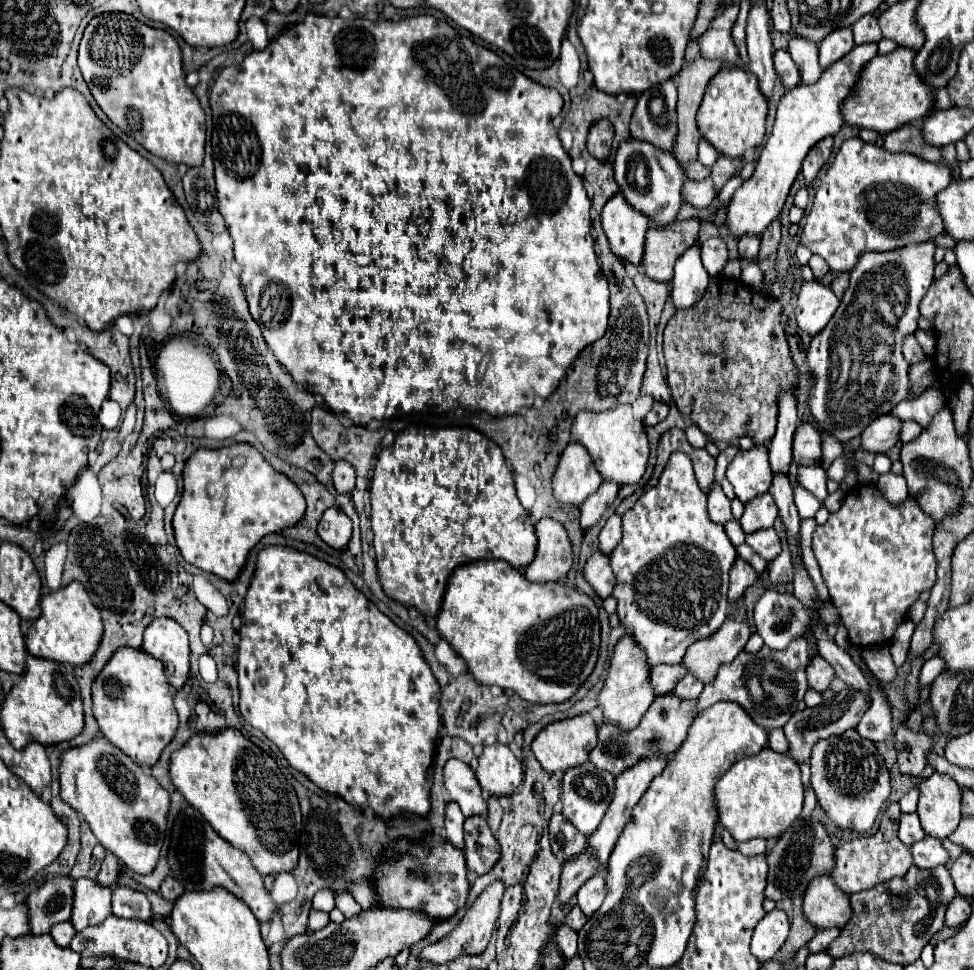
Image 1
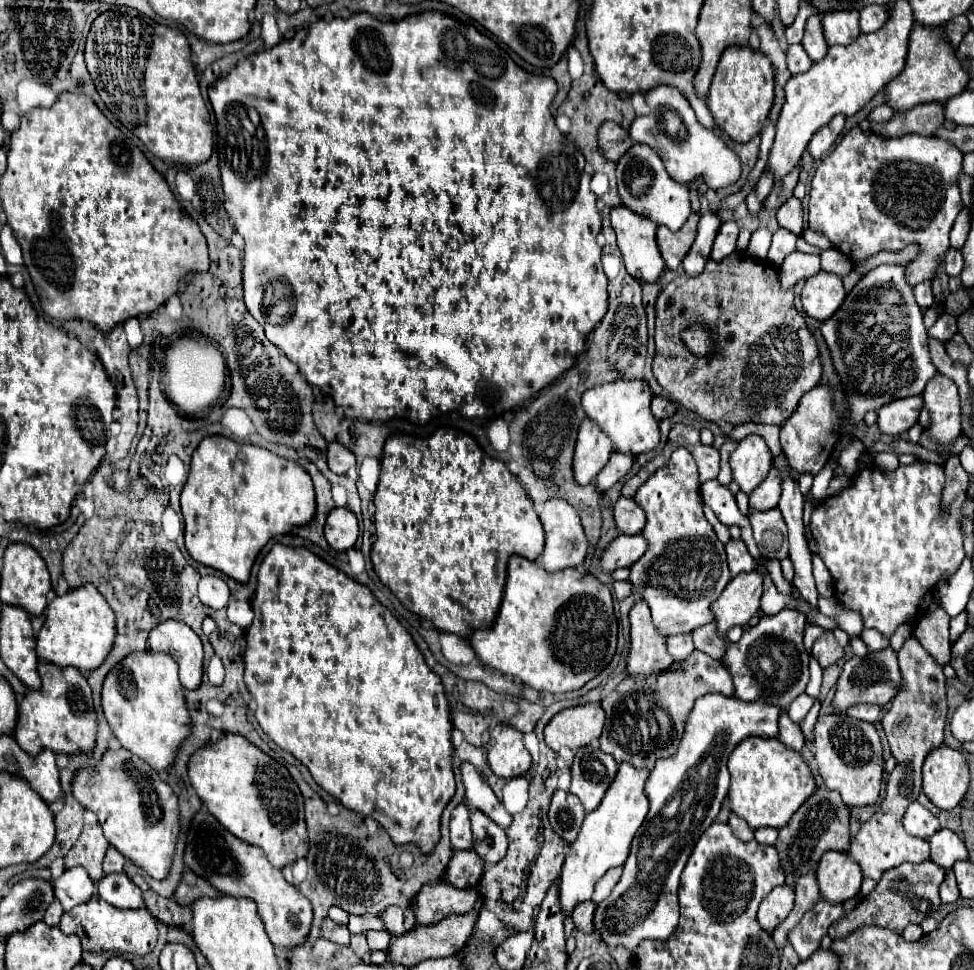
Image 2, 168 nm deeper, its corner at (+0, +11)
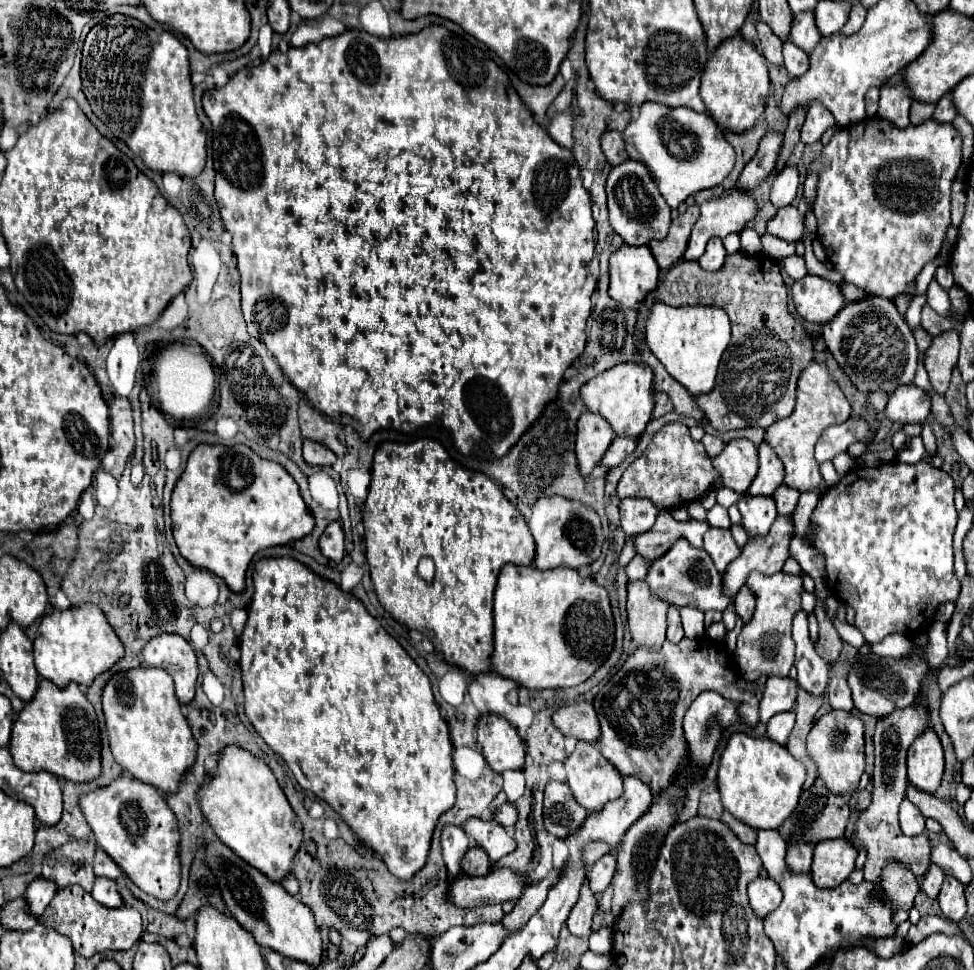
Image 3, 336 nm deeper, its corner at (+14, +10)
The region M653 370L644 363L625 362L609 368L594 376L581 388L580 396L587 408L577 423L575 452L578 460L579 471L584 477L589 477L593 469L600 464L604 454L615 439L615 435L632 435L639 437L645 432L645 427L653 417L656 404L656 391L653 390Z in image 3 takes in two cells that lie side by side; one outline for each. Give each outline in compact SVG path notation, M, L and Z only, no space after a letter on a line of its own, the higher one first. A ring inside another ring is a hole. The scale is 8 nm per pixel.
M635 361L625 362L617 364L613 368L609 368L609 370L605 370L598 374L598 376L594 376L592 380L589 380L581 388L580 396L589 411L599 413L603 415L603 418L606 418L616 435L639 437L645 432L648 422L654 418L653 409L656 404L654 394L656 394L656 391L653 390L653 379L653 370L647 364L636 363Z
M588 409L577 423L575 452L579 471L589 477L593 469L600 464L604 454L615 439L615 432L603 415Z

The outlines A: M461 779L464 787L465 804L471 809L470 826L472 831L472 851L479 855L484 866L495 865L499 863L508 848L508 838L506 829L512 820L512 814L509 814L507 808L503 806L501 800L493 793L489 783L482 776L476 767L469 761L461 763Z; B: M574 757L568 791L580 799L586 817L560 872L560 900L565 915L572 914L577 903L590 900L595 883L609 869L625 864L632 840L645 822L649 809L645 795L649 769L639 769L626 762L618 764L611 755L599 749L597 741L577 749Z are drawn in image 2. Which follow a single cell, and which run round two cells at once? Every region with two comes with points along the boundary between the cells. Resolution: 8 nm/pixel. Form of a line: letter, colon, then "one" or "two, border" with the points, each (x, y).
A: two, border (471, 809), (484, 812), (505, 829)
B: two, border (618, 764), (615, 776), (598, 805), (586, 813)

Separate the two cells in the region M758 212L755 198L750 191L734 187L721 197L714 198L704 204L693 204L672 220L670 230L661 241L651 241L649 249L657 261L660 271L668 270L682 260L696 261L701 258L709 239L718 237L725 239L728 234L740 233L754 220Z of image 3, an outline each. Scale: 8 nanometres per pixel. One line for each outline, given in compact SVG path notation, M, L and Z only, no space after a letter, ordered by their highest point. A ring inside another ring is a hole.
M738 187L731 188L729 192L722 194L721 197L700 204L700 218L692 228L683 260L696 261L701 258L707 247L707 242L711 238L725 239L728 234L740 233L748 227L750 220L754 220L757 212L758 206L752 193Z
M693 204L672 220L670 230L661 241L651 241L649 249L660 271L668 270L684 259L693 226L700 218L700 205Z

